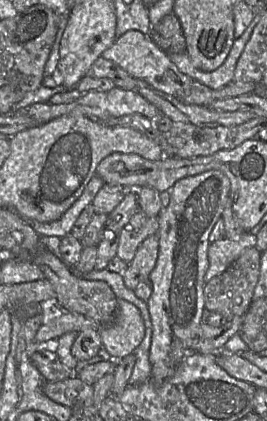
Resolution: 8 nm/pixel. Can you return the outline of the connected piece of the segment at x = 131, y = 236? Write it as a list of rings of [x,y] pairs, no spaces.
[[[137,210],[120,234],[116,256],[130,264],[139,245],[147,237],[158,235],[158,232],[158,218],[149,217],[141,210]]]

